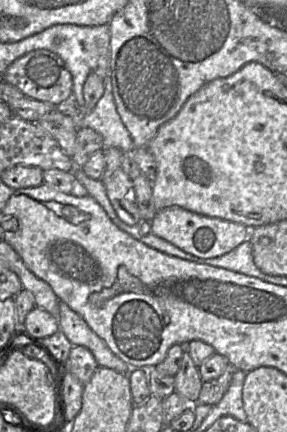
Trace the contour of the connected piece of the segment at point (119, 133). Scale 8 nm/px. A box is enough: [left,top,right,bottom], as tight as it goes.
[77,64,136,153]

